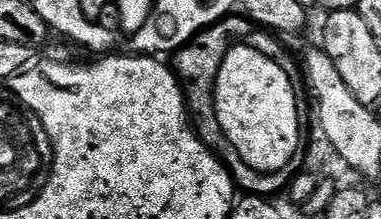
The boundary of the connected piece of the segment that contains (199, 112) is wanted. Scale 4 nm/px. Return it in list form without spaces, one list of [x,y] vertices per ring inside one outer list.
[[[236,16],[223,17],[216,24],[200,30],[192,40],[171,54],[170,68],[180,83],[180,89],[184,92],[184,103],[188,106],[192,128],[196,130],[196,135],[202,144],[228,169],[229,175],[236,183],[237,190],[268,199],[273,196],[271,193],[283,194],[287,190],[290,180],[289,170],[279,169],[276,173],[259,173],[257,169],[250,168],[245,161],[241,161],[238,151],[232,149],[230,139],[224,137],[222,123],[218,123],[216,80],[218,71],[222,71],[222,59],[226,59],[226,55],[231,51],[237,39],[248,39],[252,29],[254,30],[253,22],[249,21],[247,16]]]

